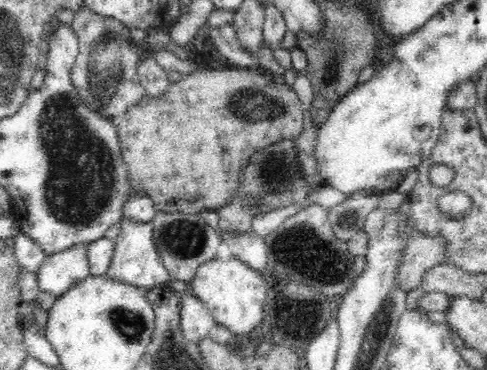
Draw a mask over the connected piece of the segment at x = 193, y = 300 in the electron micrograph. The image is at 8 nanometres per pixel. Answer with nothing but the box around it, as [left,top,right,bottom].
[179,290,217,345]

